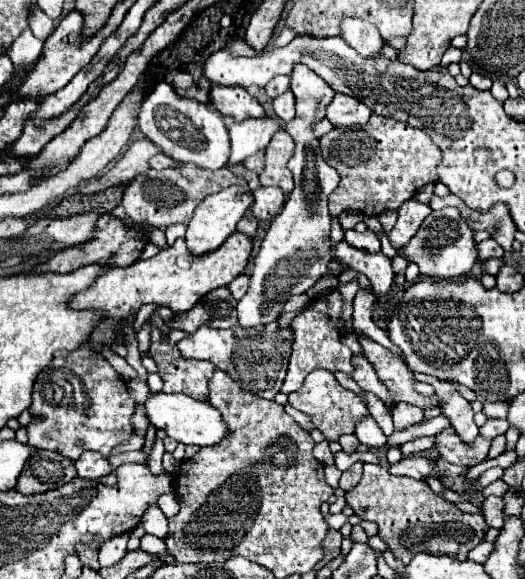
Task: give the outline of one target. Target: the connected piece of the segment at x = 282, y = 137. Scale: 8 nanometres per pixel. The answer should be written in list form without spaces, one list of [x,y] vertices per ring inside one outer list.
[[[282,129],[274,135],[270,145],[266,147],[266,167],[260,175],[262,185],[276,185],[284,191],[284,195],[290,195],[292,191],[292,175],[286,167],[288,159],[294,153],[294,141],[288,133]]]

